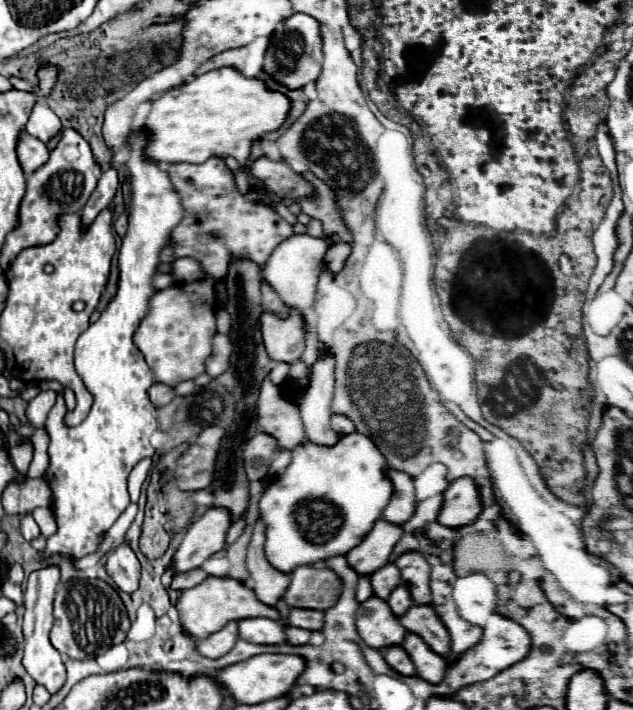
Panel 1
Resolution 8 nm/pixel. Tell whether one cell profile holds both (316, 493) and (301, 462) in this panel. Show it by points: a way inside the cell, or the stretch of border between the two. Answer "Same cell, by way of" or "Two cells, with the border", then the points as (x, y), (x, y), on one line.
Same cell, by way of (312, 478)

